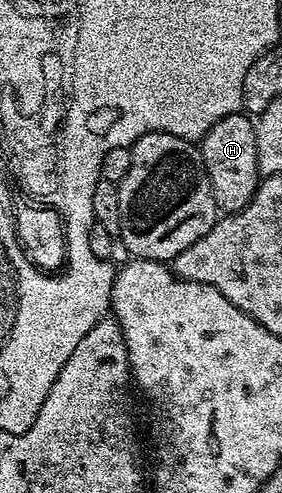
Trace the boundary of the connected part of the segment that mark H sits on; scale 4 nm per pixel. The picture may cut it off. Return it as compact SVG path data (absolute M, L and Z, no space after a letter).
M249 114L229 115L216 121L216 125L212 125L212 129L208 129L208 133L200 141L204 169L212 181L214 200L223 212L241 211L250 204L251 197L258 190L260 176L256 157L255 126L255 120Z

